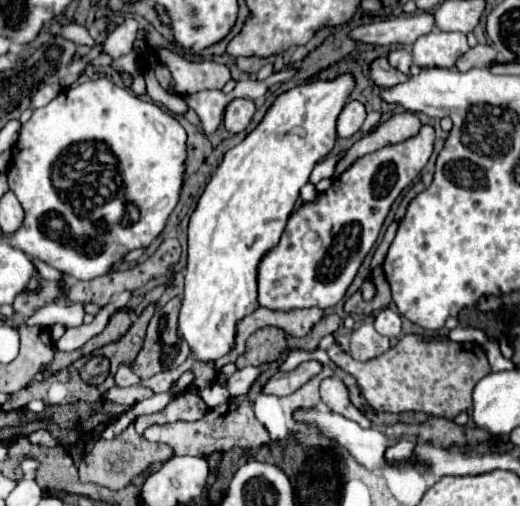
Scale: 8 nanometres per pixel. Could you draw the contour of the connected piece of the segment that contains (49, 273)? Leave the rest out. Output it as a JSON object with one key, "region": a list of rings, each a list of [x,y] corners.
{"region":[[[33,261],[35,263],[35,267],[37,267],[37,271],[39,271],[39,275],[45,279],[45,281],[53,281],[53,283],[63,283],[63,275],[57,271],[57,269],[53,269],[53,267],[49,267],[47,263],[43,263],[43,261]]]}

